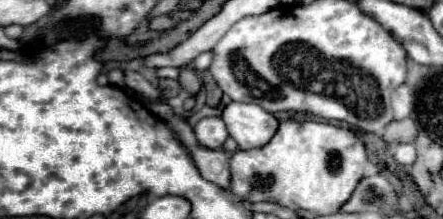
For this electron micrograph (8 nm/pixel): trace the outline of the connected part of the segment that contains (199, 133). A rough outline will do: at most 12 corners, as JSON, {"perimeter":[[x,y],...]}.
{"perimeter":[[218,116],[198,120],[194,134],[200,146],[220,148],[228,138]]}

